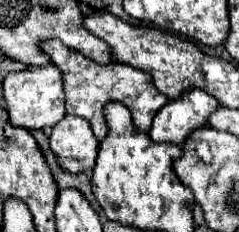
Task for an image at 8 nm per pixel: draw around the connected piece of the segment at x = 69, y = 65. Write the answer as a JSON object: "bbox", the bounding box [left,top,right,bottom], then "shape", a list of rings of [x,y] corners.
{"bbox":[43,39,169,141],"shape":[[[59,39],[43,43],[43,51],[47,51],[51,55],[53,63],[63,71],[63,91],[65,91],[67,113],[87,119],[99,141],[103,141],[107,135],[107,125],[103,119],[105,103],[109,103],[109,101],[123,103],[131,111],[135,127],[139,131],[147,133],[151,129],[151,121],[153,121],[155,113],[169,101],[169,97],[165,97],[163,93],[157,91],[149,73],[135,69],[131,65],[123,65],[123,63],[99,65],[99,63],[91,61],[89,57],[85,57],[83,53],[65,47]]]}

